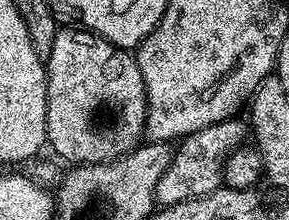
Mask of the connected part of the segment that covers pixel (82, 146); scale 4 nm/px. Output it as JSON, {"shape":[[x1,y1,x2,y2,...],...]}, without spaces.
{"shape":[[61,26,54,37,54,49,46,61,48,77,48,143,68,163,110,162,135,150,142,143,148,102,142,73,131,50,115,47,100,35,79,26]]}

